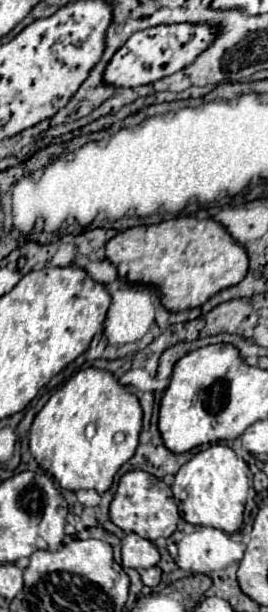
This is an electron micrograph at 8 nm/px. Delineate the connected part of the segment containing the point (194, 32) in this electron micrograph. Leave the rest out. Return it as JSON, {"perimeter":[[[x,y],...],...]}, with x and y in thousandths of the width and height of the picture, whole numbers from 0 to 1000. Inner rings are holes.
{"perimeter":[[[631,39],[571,42],[496,56],[414,95],[384,118],[384,134],[437,144],[496,144],[586,134],[631,121],[653,121],[705,108],[757,82],[787,75],[810,59],[810,42],[795,39]]]}

